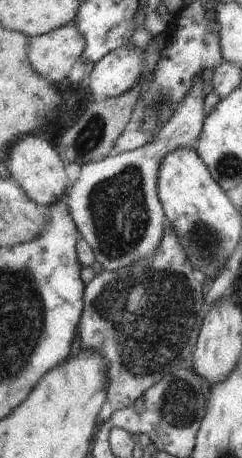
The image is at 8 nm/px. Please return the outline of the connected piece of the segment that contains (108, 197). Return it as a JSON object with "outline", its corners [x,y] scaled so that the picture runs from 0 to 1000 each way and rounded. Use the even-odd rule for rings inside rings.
{"outline":[[[806,172],[806,186],[756,221],[719,238],[707,260],[665,277],[636,306],[595,319],[496,334],[479,341],[442,338],[401,354],[368,354],[339,360],[326,389],[302,400],[293,419],[281,424],[285,469],[314,491],[326,517],[343,520],[388,548],[397,570],[446,594],[471,594],[500,585],[529,585],[558,572],[607,568],[649,550],[657,526],[682,504],[686,474],[674,450],[649,426],[649,373],[665,347],[740,325],[740,321],[785,321],[789,312],[822,299],[851,251],[839,247],[847,203],[839,203],[835,172]]]}

